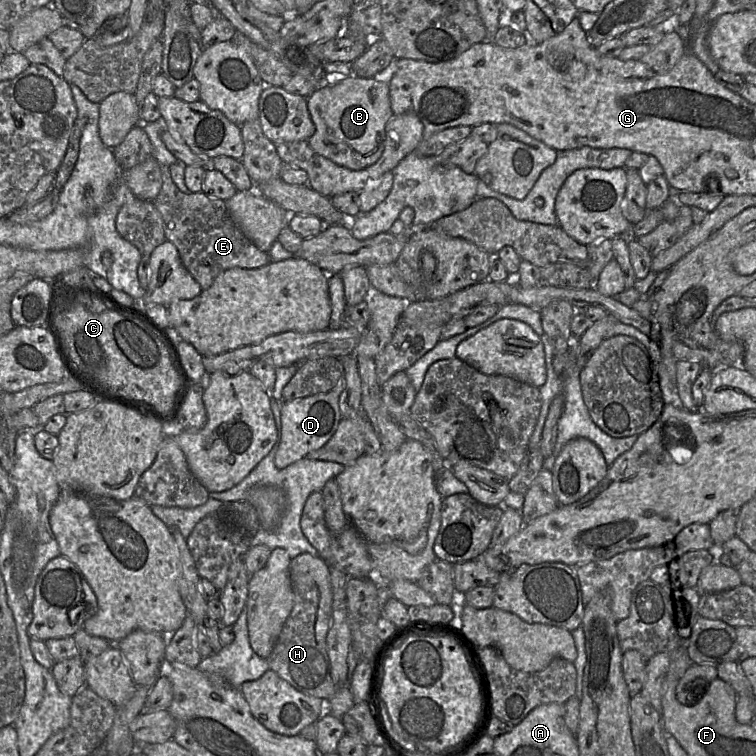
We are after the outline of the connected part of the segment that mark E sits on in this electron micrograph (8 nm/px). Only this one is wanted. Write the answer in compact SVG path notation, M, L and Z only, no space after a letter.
M159 164L162 187L153 204L162 216L166 240L176 246L183 265L202 290L209 288L224 270L234 267L254 269L271 262L268 253L258 249L235 225L225 201L204 192L181 192L171 178L169 166Z

